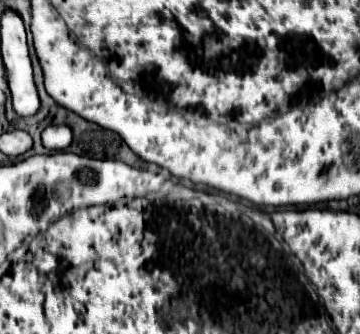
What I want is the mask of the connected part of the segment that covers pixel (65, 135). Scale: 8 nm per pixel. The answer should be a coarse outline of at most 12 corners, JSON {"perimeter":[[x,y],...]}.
{"perimeter":[[51,125],[43,133],[43,145],[67,149],[73,133],[67,125]]}

